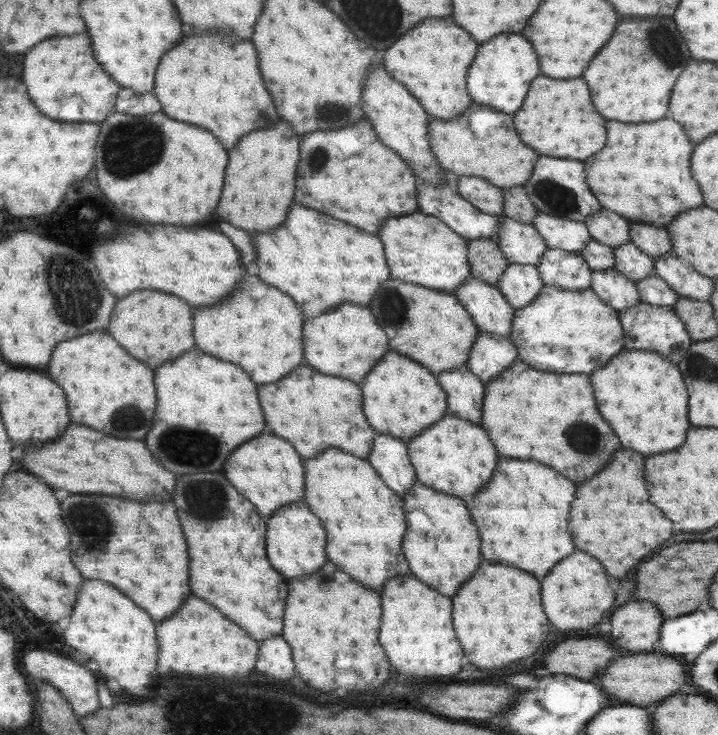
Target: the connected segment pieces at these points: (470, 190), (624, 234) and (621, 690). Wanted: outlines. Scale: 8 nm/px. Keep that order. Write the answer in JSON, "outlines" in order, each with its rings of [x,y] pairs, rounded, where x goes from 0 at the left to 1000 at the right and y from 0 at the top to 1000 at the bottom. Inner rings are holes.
{"outlines":[[[[659,239],[632,242],[631,252],[642,268],[677,291],[701,291],[699,256],[678,244]]],[[[836,284],[813,302],[825,325],[857,339],[879,329],[877,302],[850,284]]],[[[915,886],[911,890],[883,890],[869,895],[859,893],[857,899],[850,901],[844,916],[833,922],[831,928],[852,947],[852,959],[889,961],[900,965],[933,950],[935,944],[947,941],[947,933],[955,931],[955,909],[947,903],[947,898],[919,893],[923,888]]]]}

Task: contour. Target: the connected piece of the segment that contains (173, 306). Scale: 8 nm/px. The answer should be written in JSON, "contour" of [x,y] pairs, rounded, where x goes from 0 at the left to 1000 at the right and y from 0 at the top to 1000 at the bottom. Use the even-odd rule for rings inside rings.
{"contour":[[[192,395],[189,400],[178,400],[178,405],[167,405],[167,416],[162,416],[162,427],[156,427],[148,449],[162,460],[162,465],[167,465],[167,471],[178,471],[195,493],[206,493],[206,498],[220,501],[272,473],[267,424],[269,418],[245,403],[220,395]]]}

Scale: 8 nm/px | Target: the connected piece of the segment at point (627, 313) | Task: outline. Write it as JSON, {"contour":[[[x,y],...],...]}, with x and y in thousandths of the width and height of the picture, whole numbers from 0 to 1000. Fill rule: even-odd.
{"contour":[[[891,411],[862,424],[862,433],[868,439],[868,449],[872,452],[872,473],[875,476],[911,478],[935,488],[942,497],[958,482],[967,464],[955,441],[940,426],[937,418],[908,416]]]}

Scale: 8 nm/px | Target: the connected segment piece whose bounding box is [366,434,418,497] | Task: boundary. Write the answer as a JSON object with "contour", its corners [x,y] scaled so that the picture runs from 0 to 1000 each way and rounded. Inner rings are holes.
{"contour":[[[526,590],[510,624],[526,641],[529,650],[558,676],[571,669],[582,653],[571,611],[561,597]]]}

